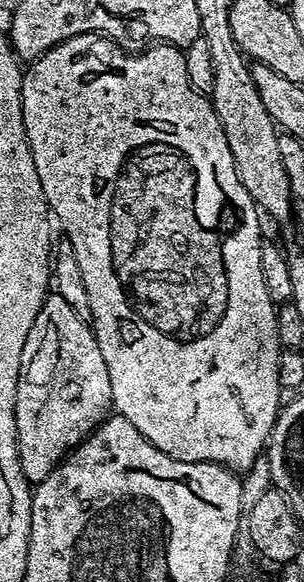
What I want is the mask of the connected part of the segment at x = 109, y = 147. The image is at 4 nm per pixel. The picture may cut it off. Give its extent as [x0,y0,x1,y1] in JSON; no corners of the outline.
[21,32,283,474]

